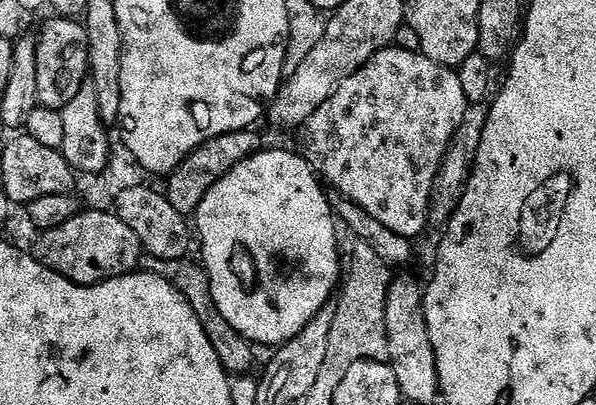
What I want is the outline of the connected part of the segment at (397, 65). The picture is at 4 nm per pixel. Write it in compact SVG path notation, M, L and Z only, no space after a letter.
M390 46L375 53L354 76L339 86L339 90L335 90L335 94L331 94L327 102L323 102L323 106L319 106L319 110L315 110L303 128L303 152L314 172L330 189L338 188L344 199L355 201L371 214L371 218L383 222L387 230L417 238L425 227L430 227L429 199L437 171L451 138L465 121L470 108L469 99L463 94L463 82L459 82L454 69L420 52Z

